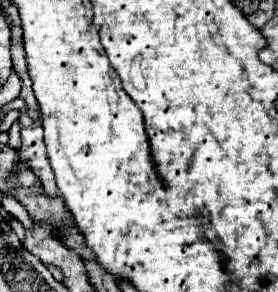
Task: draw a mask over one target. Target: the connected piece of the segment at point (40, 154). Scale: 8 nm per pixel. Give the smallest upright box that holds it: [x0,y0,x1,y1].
[19,115,59,195]

